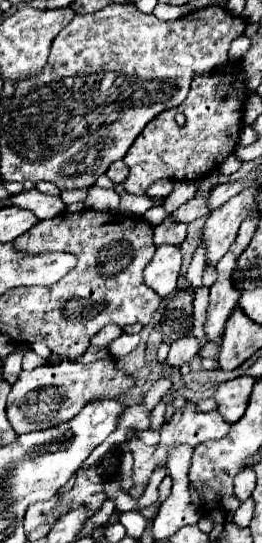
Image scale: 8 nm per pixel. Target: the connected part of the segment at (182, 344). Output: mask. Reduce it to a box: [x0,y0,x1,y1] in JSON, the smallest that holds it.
[167,335,199,365]

